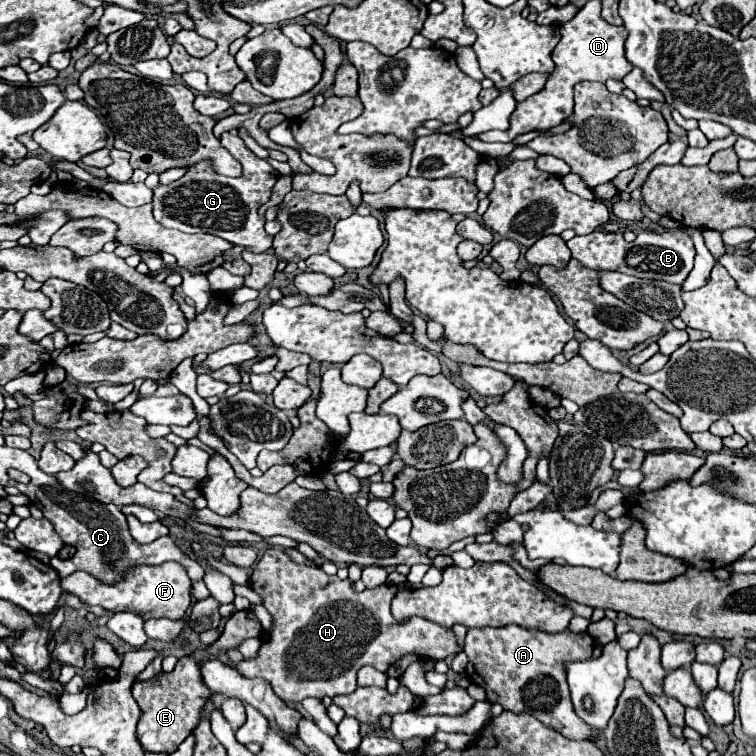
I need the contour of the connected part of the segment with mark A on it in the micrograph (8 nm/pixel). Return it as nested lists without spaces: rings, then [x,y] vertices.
[[[506,625],[500,629],[468,629],[464,639],[464,653],[468,655],[466,677],[484,687],[490,703],[500,703],[512,713],[530,713],[546,727],[564,733],[568,739],[596,741],[600,731],[590,729],[576,715],[564,671],[568,661],[592,657],[595,646],[595,639],[588,633],[572,633],[570,629],[562,633],[546,633],[520,625]]]

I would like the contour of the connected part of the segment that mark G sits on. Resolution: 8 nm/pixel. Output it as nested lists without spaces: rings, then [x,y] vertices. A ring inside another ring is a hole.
[[[222,133],[220,143],[242,163],[242,175],[238,179],[218,175],[212,171],[208,159],[200,161],[196,167],[188,169],[184,177],[174,183],[160,185],[152,189],[154,217],[166,227],[180,229],[184,233],[212,233],[226,239],[232,245],[246,247],[254,253],[266,253],[272,249],[272,237],[264,231],[266,217],[258,209],[270,201],[272,187],[278,181],[280,173],[264,159],[256,157],[246,143],[234,133]]]

